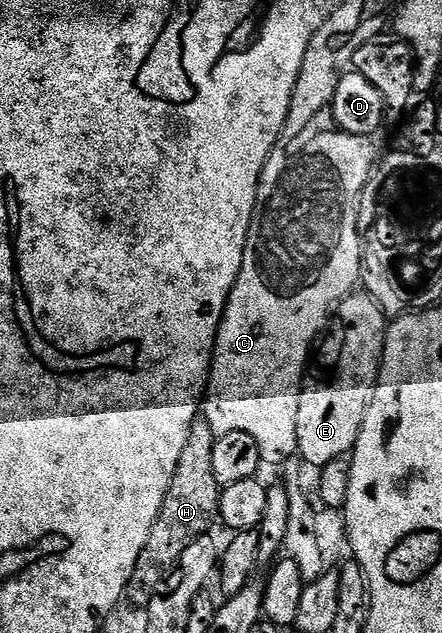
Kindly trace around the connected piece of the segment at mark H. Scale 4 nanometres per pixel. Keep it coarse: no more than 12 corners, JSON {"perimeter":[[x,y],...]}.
{"perimeter":[[195,422],[130,578],[145,608],[219,518],[216,433]]}

